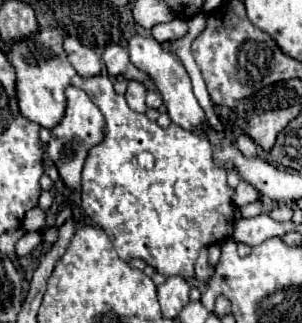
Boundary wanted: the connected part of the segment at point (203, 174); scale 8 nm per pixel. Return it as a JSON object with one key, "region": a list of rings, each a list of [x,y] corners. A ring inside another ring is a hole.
{"region":[[[104,73],[104,75],[90,77],[90,79],[82,79],[82,77],[76,75],[76,77],[72,79],[72,85],[78,87],[78,89],[84,89],[86,95],[90,97],[90,101],[94,101],[94,105],[102,111],[102,115],[104,115],[104,119],[106,119],[104,141],[102,141],[100,145],[96,145],[96,147],[90,149],[88,159],[86,159],[86,165],[84,165],[84,171],[82,171],[82,209],[84,209],[84,213],[90,217],[90,221],[92,221],[94,225],[98,225],[102,231],[106,231],[106,235],[110,235],[110,241],[112,241],[118,257],[122,257],[124,261],[128,261],[128,259],[142,259],[146,265],[154,267],[156,273],[160,273],[160,275],[164,275],[164,277],[178,275],[178,277],[192,279],[192,277],[194,277],[194,265],[196,265],[196,259],[198,259],[200,249],[202,249],[202,247],[208,247],[208,245],[214,245],[214,243],[220,245],[220,243],[228,241],[228,239],[232,237],[232,231],[234,231],[234,201],[232,201],[234,189],[228,187],[228,183],[226,183],[226,169],[214,161],[214,147],[212,147],[206,139],[194,135],[192,131],[182,129],[180,125],[170,123],[168,127],[160,127],[156,121],[150,121],[144,113],[134,113],[134,111],[128,107],[124,95],[118,95],[118,93],[114,91],[112,81],[110,81],[110,77],[108,77],[106,73]],[[144,153],[148,153],[148,155],[152,157],[152,165],[148,165],[148,167],[140,165],[140,155],[144,155]]]}

